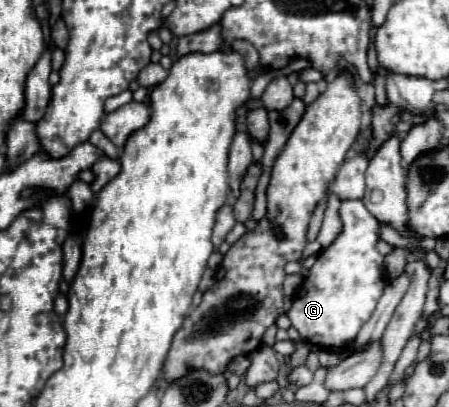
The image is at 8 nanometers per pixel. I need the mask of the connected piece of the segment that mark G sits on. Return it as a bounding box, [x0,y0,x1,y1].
[287,201,383,347]

